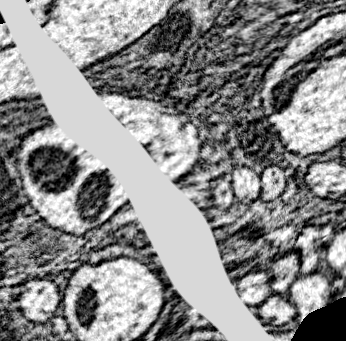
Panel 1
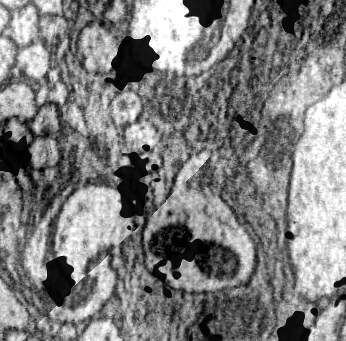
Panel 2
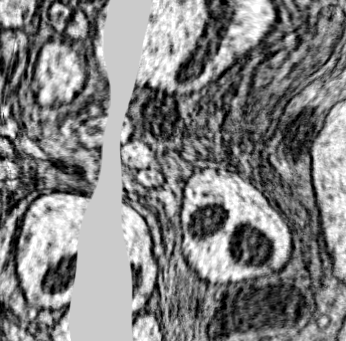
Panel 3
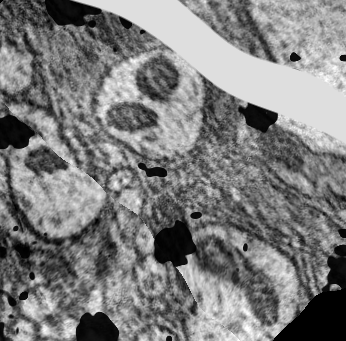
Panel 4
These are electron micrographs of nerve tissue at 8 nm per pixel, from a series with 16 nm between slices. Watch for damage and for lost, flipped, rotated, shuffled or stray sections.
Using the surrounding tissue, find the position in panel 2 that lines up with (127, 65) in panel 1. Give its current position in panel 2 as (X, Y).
(269, 209)

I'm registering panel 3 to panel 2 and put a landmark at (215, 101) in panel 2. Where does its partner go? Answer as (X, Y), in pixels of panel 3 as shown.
(207, 126)

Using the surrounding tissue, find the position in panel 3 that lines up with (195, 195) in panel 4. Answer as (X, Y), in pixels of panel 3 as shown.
(198, 125)

